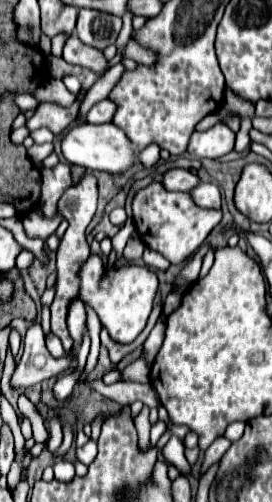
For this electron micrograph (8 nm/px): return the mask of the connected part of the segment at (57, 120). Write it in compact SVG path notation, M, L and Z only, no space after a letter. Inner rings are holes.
M76 97L76 101L70 107L62 107L58 103L40 103L34 117L28 119L28 129L34 131L38 127L48 127L54 135L62 135L76 119L80 113L82 99Z

